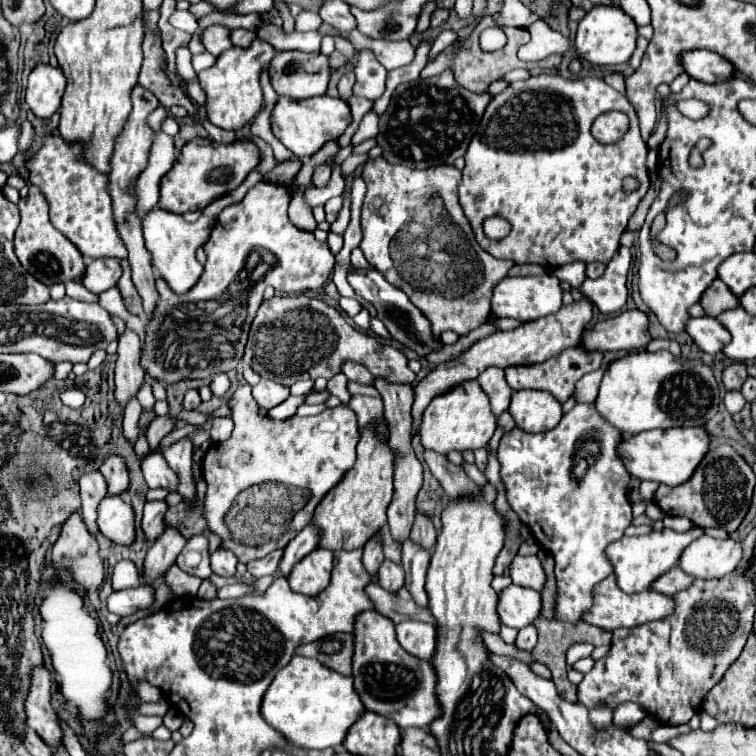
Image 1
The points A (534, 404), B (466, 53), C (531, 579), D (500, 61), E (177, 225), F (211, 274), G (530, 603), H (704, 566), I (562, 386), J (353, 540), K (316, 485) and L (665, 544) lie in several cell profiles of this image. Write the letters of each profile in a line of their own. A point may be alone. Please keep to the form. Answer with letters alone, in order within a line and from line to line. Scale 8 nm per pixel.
A
B D
C
E
F
G
H
I
J
K
L

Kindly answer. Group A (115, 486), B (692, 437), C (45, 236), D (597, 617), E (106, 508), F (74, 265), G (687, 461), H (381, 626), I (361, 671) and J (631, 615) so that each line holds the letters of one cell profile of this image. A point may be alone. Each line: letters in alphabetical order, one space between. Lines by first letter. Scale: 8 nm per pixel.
A
B G
C F
D J
E
H I

